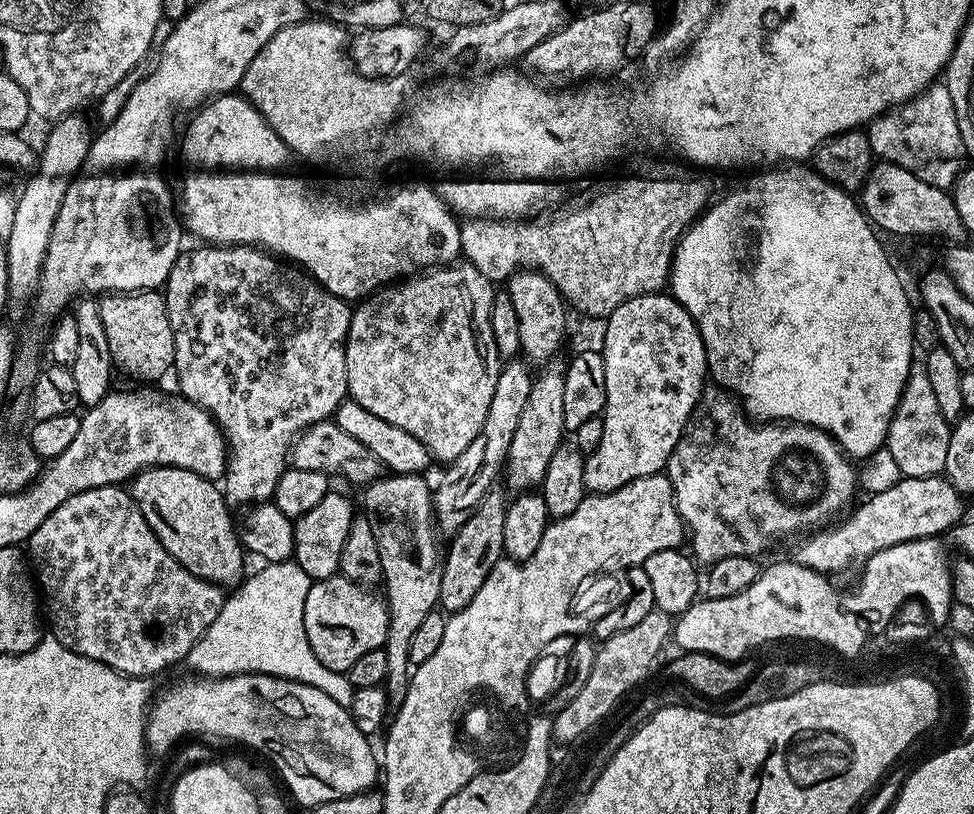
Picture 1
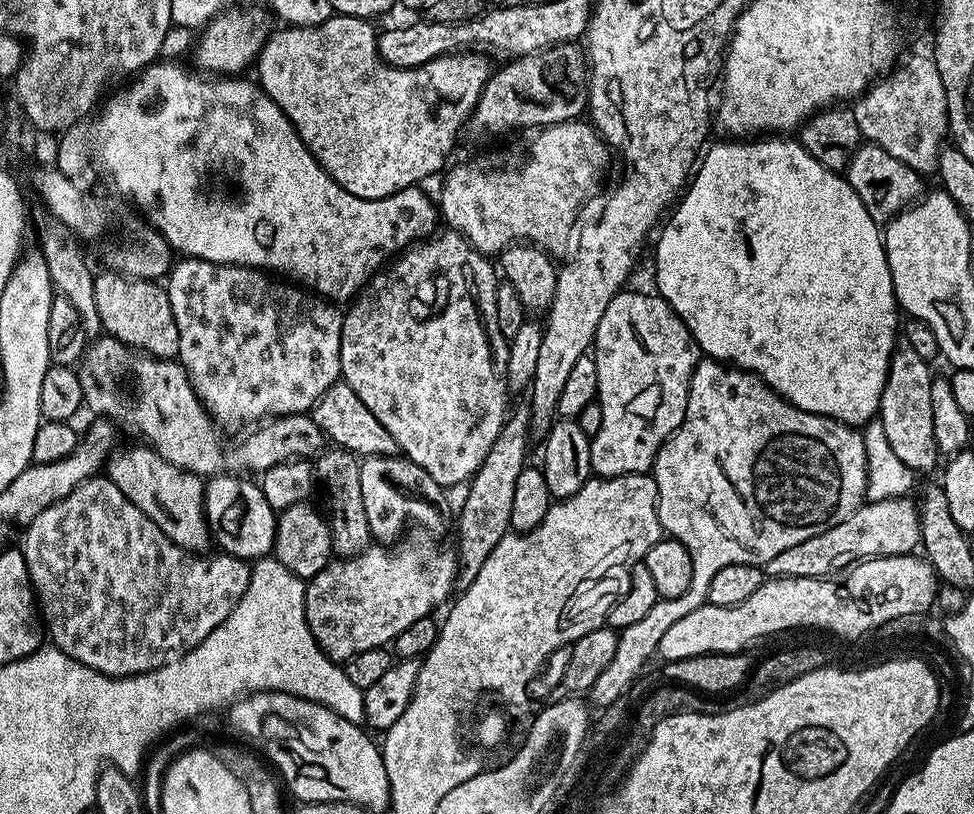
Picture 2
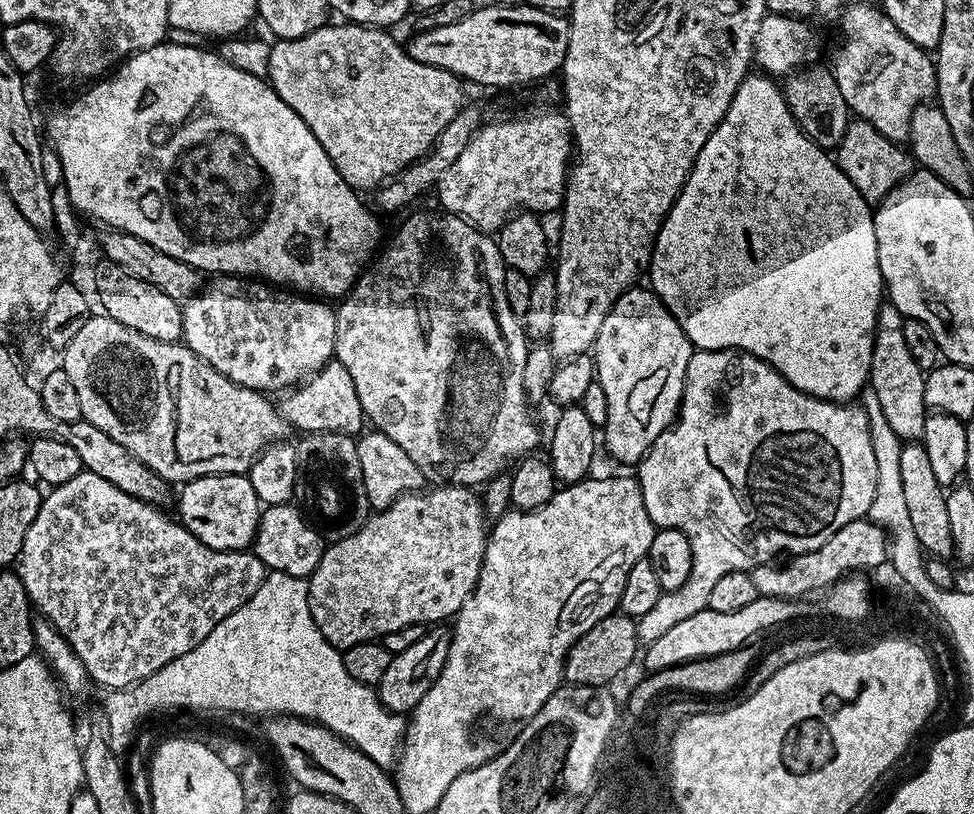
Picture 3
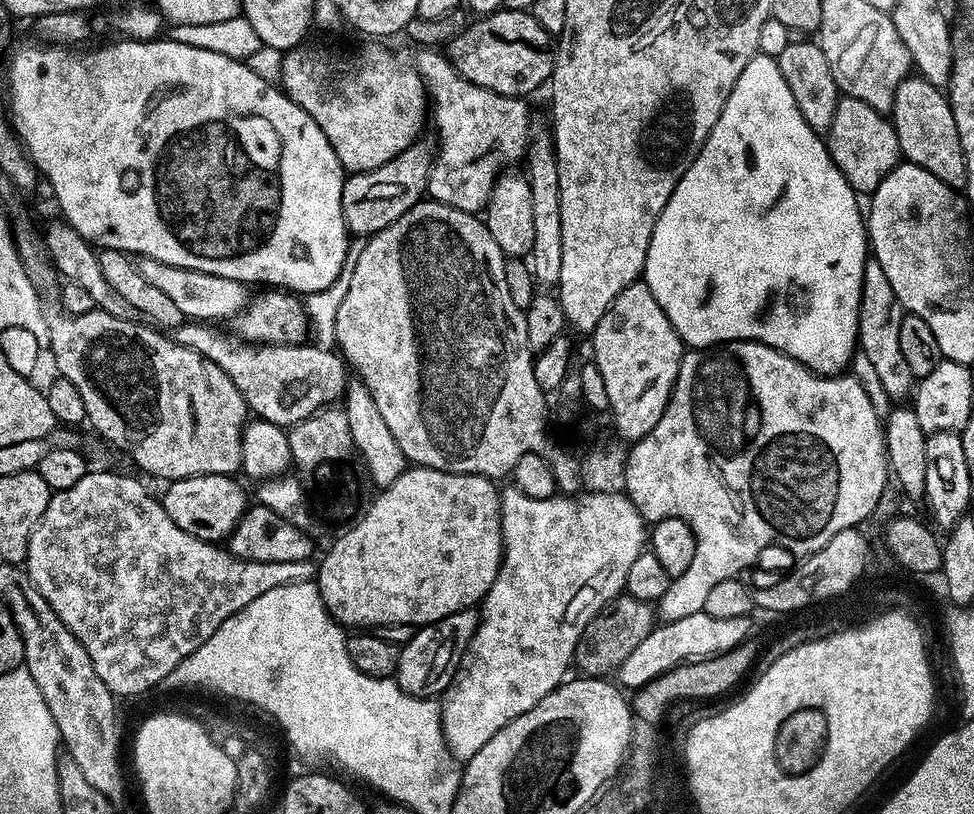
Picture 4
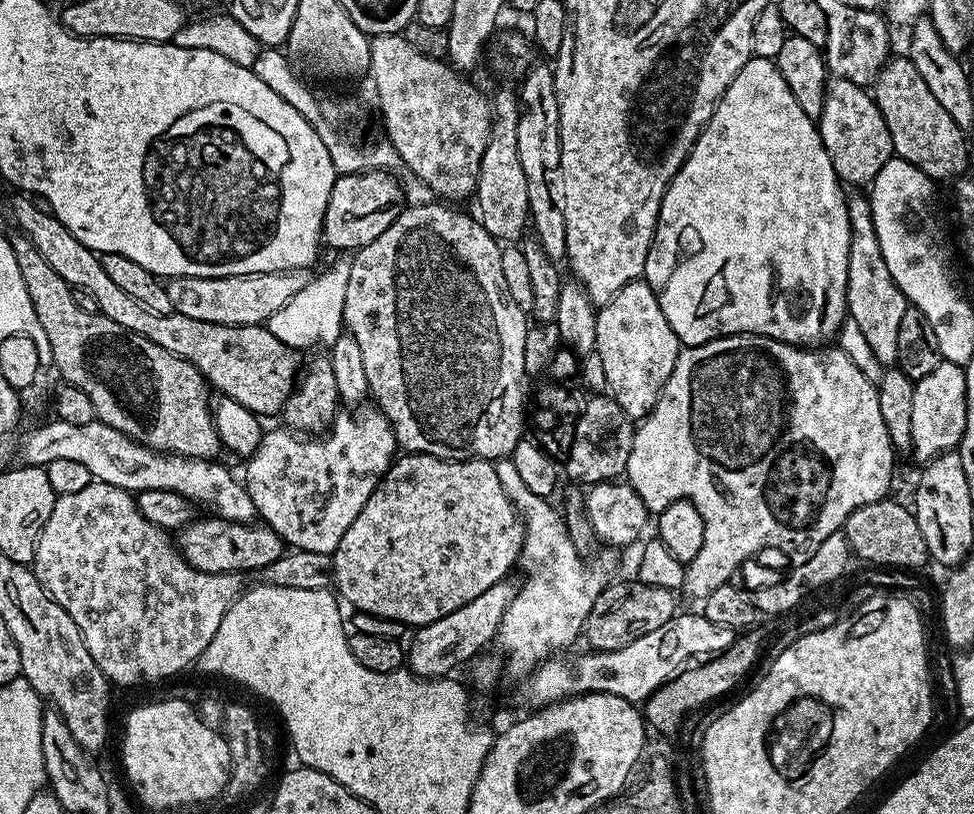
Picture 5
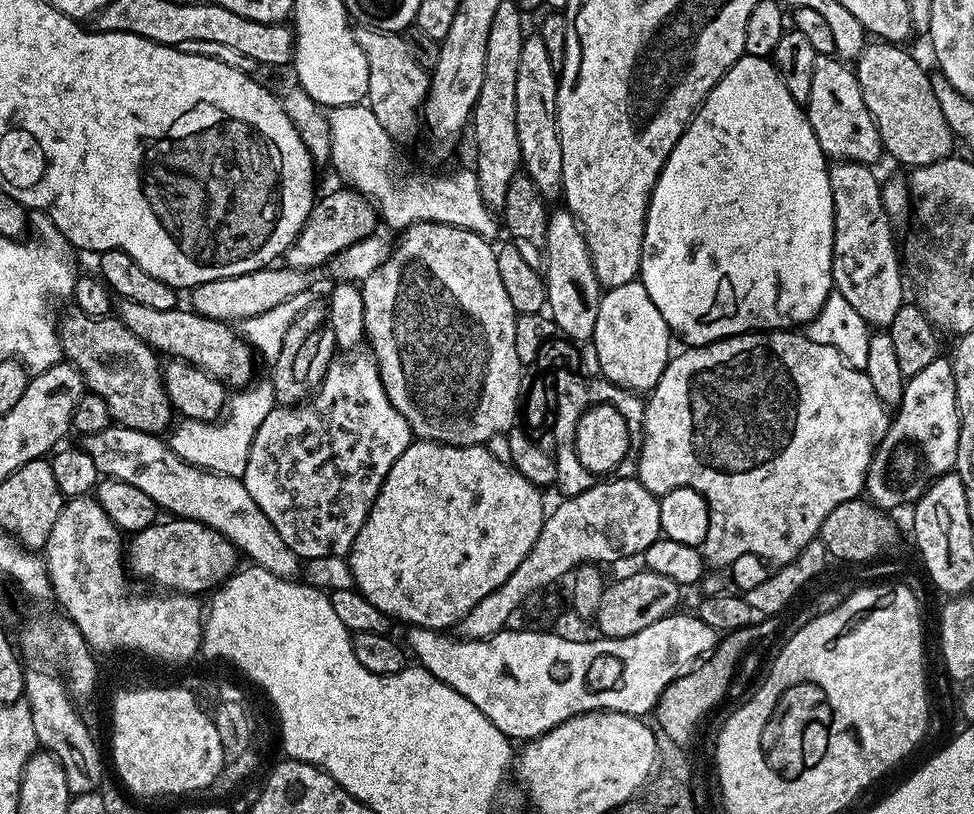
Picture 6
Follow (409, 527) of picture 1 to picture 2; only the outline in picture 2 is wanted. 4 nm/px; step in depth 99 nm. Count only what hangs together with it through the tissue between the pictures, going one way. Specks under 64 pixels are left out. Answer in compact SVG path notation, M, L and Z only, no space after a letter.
M403 455L395 456L365 456L360 460L360 473L362 474L362 503L366 505L366 522L370 522L373 541L380 546L391 546L405 535L404 532L411 524L417 524L421 533L438 532L444 526L444 511L448 508L448 500L444 497L445 489L422 466Z

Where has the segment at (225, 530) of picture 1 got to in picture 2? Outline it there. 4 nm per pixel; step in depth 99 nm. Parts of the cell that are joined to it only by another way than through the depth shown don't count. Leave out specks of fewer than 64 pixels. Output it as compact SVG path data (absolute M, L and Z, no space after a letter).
M150 446L139 447L124 449L121 447L107 461L107 479L112 480L114 486L118 486L118 490L122 490L122 494L126 494L126 498L130 498L130 502L134 502L134 506L138 506L138 510L142 510L142 514L146 514L146 518L153 520L158 526L158 530L162 530L162 534L166 534L166 538L170 538L170 542L174 542L178 547L184 548L188 552L207 553L210 548L210 533L204 517L205 481L194 472L187 472L166 462L166 458L159 456Z

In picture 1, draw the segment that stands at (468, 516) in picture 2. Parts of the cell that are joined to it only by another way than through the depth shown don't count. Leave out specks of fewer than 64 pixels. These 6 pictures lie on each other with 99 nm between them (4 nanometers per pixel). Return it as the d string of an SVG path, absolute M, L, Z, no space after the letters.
M499 490L486 493L484 500L462 522L457 532L451 533L446 551L443 553L444 569L442 570L442 590L439 607L451 614L470 606L474 594L482 590L482 582L494 570L494 566L505 555L502 542L502 525L506 523L506 496Z

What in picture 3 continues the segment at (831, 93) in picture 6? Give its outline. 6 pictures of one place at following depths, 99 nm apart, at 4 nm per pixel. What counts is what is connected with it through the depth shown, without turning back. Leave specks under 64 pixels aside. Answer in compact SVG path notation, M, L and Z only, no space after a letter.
M853 119L849 123L846 134L840 145L834 150L836 165L850 178L854 190L862 194L869 205L879 205L885 200L909 174L914 170L912 153L907 147L901 146L897 141L886 138L886 134L878 134L874 126L865 120Z

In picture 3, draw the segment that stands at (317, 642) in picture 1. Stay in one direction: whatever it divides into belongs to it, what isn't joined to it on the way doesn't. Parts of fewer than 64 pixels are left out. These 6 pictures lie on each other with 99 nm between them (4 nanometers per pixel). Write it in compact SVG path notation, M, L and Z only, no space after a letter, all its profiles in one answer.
M445 484L443 486L432 486L427 490L417 490L408 492L405 496L400 496L389 508L381 508L373 511L368 517L368 521L358 530L358 534L350 534L350 538L331 541L325 547L322 558L318 566L312 571L312 575L307 577L308 601L310 602L310 614L322 630L326 642L330 642L341 650L350 646L358 646L362 642L380 640L386 634L394 634L394 630L402 630L402 626L414 626L422 624L425 626L436 626L441 622L448 622L459 612L460 607L466 602L466 598L474 590L474 586L480 577L482 562L484 561L484 551L488 549L489 525L486 523L484 506L479 495L476 496L471 487L458 484Z

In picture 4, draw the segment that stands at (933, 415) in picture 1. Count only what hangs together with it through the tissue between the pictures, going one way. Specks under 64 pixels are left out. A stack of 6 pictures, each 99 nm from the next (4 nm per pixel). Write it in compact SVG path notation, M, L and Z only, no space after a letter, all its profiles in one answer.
M869 259L868 265L864 268L864 277L862 278L862 298L860 299L860 338L858 341L859 351L870 358L871 364L878 373L878 379L882 381L882 387L886 389L886 394L894 402L904 402L904 400L913 395L914 377L910 370L910 365L906 362L906 357L902 354L902 346L898 343L898 329L902 326L902 318L906 315L904 307L901 306L900 300L896 296L894 286L890 278L886 278L884 264L879 259Z

